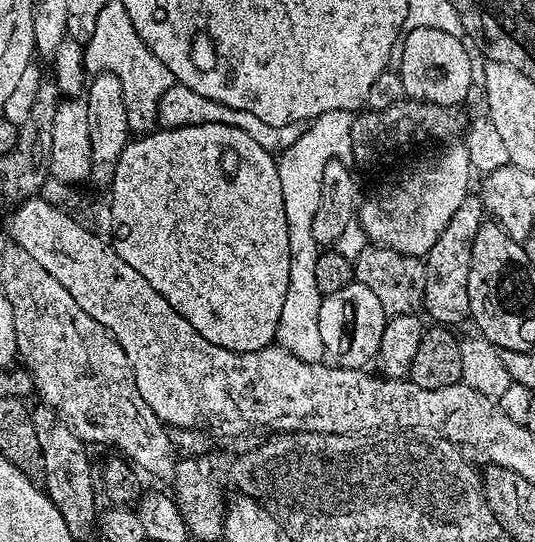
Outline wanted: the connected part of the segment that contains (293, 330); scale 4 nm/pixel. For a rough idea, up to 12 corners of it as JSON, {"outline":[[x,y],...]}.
{"outline":[[323,113],[277,159],[291,281],[276,342],[326,358],[311,221],[323,169],[353,159],[354,116]]}

